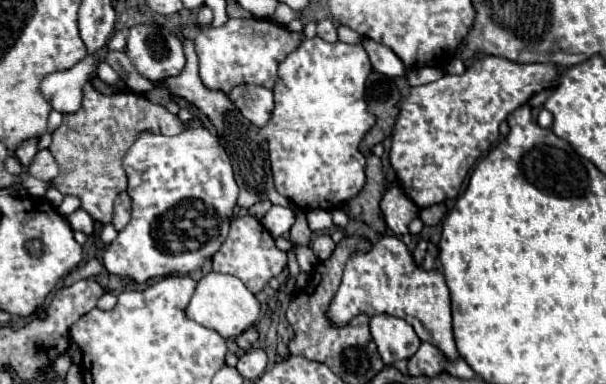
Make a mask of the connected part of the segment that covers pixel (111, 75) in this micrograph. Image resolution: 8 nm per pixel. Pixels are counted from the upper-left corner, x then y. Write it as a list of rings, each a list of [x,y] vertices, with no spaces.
[[[101,63],[101,65],[99,65],[97,77],[99,77],[101,81],[105,81],[107,85],[113,85],[113,87],[117,87],[117,83],[119,83],[119,75],[117,75],[107,63]]]

